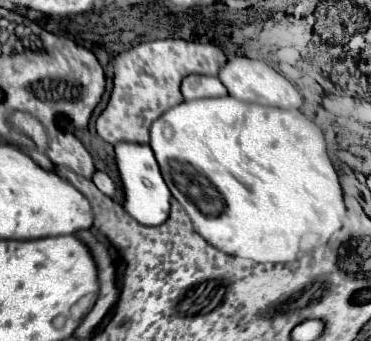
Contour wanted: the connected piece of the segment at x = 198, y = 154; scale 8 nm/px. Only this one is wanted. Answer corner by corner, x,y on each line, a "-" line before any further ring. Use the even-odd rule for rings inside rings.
218,97
218,99
196,99
196,101
184,101
172,109
168,109
162,117
158,117
152,123
150,129
150,147
156,155
156,161
160,165
162,177
166,185
170,187
172,197
186,209
188,217
192,219
194,229
216,249
236,255
236,259
246,259
254,263
288,263
298,257
304,257
312,253
318,245
324,245
334,231
342,227
342,217
346,213
342,189
338,183
336,169
332,167
328,153
326,153
326,141
320,131
308,117
304,117
298,109
276,109
276,107
264,107
256,103
244,103
234,97

